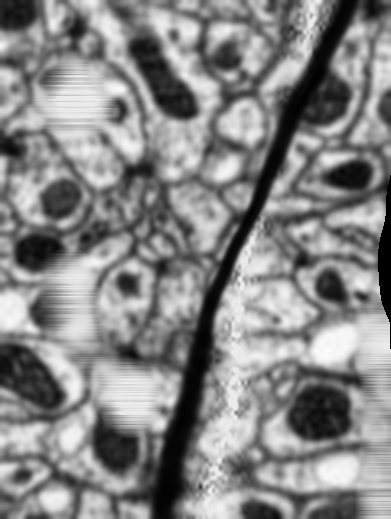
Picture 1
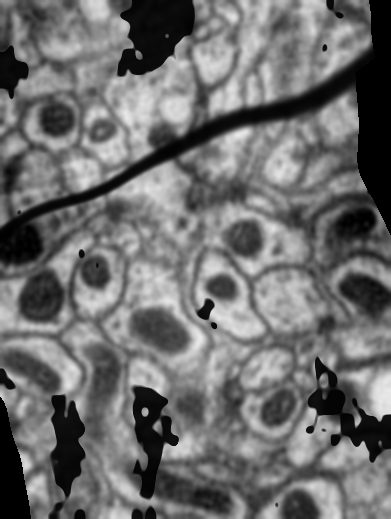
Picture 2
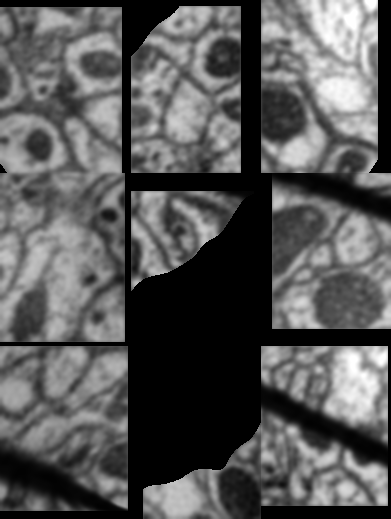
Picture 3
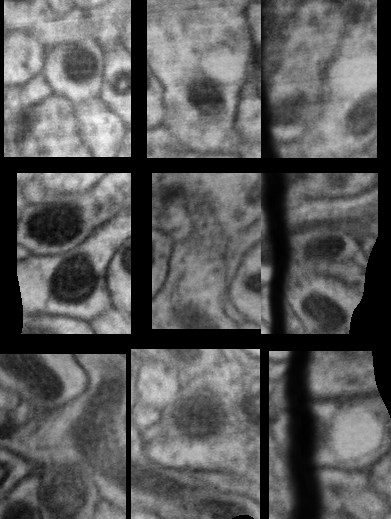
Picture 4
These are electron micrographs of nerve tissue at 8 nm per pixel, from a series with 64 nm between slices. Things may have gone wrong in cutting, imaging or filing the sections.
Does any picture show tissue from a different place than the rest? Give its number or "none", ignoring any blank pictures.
none

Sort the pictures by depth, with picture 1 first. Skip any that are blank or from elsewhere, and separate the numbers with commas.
1, 3, 4, 2

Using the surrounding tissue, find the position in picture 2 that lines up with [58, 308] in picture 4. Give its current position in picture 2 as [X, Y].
[28, 326]

